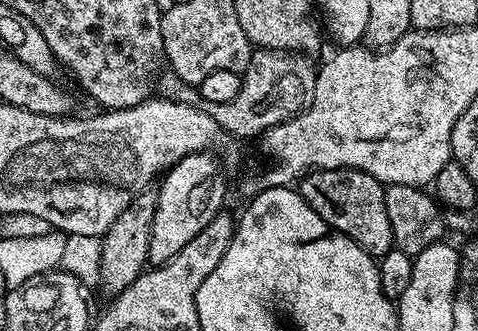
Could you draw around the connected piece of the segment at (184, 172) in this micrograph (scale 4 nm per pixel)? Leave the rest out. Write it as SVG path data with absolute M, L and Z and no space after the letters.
M211 153L187 155L162 176L163 184L157 187L157 213L153 217L153 229L149 237L148 260L152 264L168 263L213 217L224 210L223 198L227 195L227 183L219 172L220 160Z

